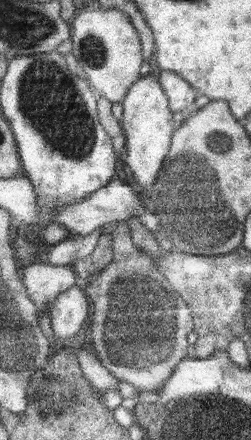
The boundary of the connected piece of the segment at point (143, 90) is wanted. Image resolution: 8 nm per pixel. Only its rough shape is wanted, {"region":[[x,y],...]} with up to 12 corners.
{"region":[[150,73],[133,83],[122,123],[128,168],[154,186],[171,153],[169,97]]}

